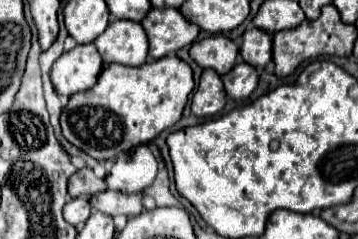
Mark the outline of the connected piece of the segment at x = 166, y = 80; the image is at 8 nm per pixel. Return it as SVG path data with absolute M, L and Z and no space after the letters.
M176 55L162 57L160 61L146 61L140 67L124 67L112 63L104 67L98 83L78 95L72 95L62 111L62 135L90 157L114 159L118 151L134 149L136 145L150 143L164 129L172 127L184 111L194 77L188 63Z

